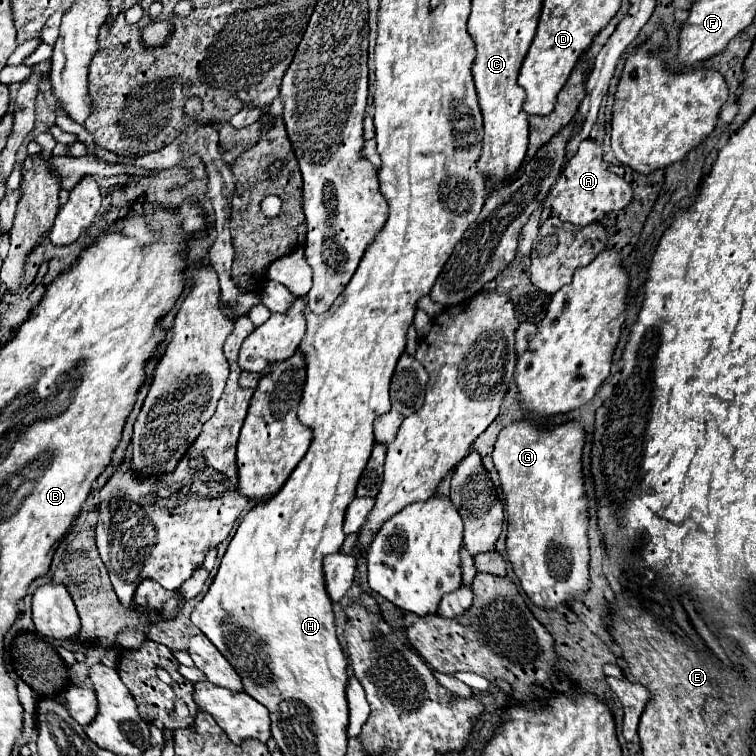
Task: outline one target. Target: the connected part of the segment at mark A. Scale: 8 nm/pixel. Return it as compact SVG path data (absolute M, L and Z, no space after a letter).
M585 139L585 143L579 145L577 155L565 165L561 177L551 189L549 201L551 201L551 215L559 217L561 221L573 223L573 225L591 225L595 221L601 221L611 211L625 209L633 199L631 185L619 177L617 173L611 173L607 165L603 163L603 149L591 139Z

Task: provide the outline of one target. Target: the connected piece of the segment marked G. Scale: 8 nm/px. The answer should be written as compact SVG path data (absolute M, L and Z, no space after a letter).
M521 419L509 423L495 441L493 463L501 477L501 487L507 501L507 559L513 565L515 575L521 581L523 591L543 609L553 609L559 603L581 599L589 589L589 501L585 493L583 475L583 447L585 429L581 423L565 423L551 431L535 425L533 421Z

